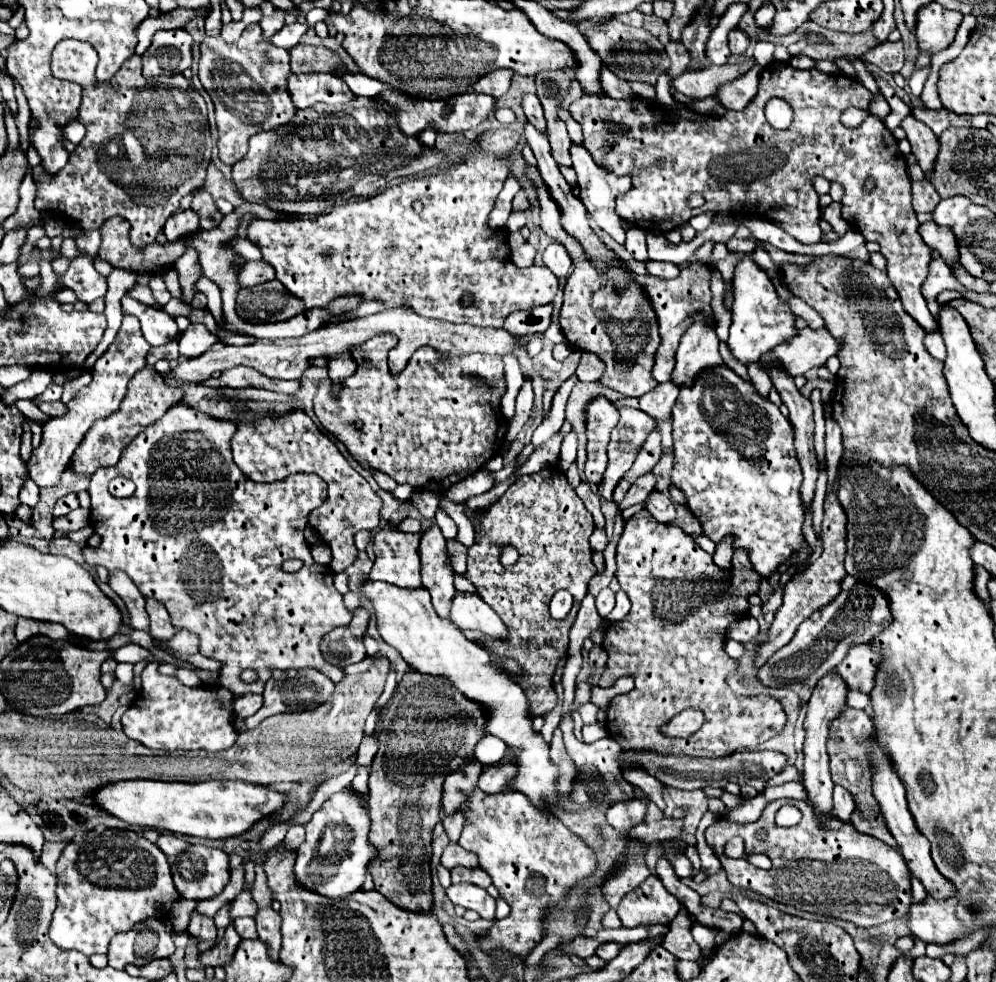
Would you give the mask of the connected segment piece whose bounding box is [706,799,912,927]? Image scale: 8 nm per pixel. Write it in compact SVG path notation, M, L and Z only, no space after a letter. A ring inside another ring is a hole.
M770 801L756 823L730 823L728 819L720 819L706 829L706 841L720 857L722 869L736 889L750 889L802 911L844 919L858 927L876 927L890 919L906 917L912 905L908 865L896 849L876 837L860 833L852 823L844 823L836 817L826 815L820 821L816 809L806 801ZM786 803L802 811L802 821L794 827L778 827L774 823L776 811ZM758 831L766 833L764 841L758 839ZM736 835L742 837L746 845L746 857L740 859L726 857L724 853L724 845ZM752 853L766 853L772 859L772 869L762 871L754 867L748 861Z

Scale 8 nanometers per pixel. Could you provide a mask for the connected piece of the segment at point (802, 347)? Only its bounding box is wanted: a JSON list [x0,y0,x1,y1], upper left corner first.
[772,327,840,377]

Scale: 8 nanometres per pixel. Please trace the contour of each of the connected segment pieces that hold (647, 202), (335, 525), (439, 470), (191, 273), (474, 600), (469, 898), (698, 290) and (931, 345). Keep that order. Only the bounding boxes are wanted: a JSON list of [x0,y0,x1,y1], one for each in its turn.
[[570,61,938,333],[232,411,382,573],[314,335,508,495],[176,251,200,303],[450,591,508,637],[446,883,496,921],[634,263,714,383],[924,335,946,361]]

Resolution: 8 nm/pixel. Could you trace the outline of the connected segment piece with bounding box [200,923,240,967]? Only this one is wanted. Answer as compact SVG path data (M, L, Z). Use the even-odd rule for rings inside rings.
M230 923L224 931L224 937L218 941L218 945L212 947L212 951L202 953L200 961L204 966L224 966L232 961L236 945L240 943L240 935L236 933L234 925Z

